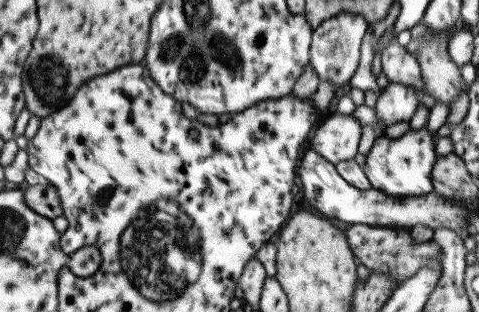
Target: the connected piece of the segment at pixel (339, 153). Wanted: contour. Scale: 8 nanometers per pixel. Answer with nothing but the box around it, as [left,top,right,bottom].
[305,112,361,165]

